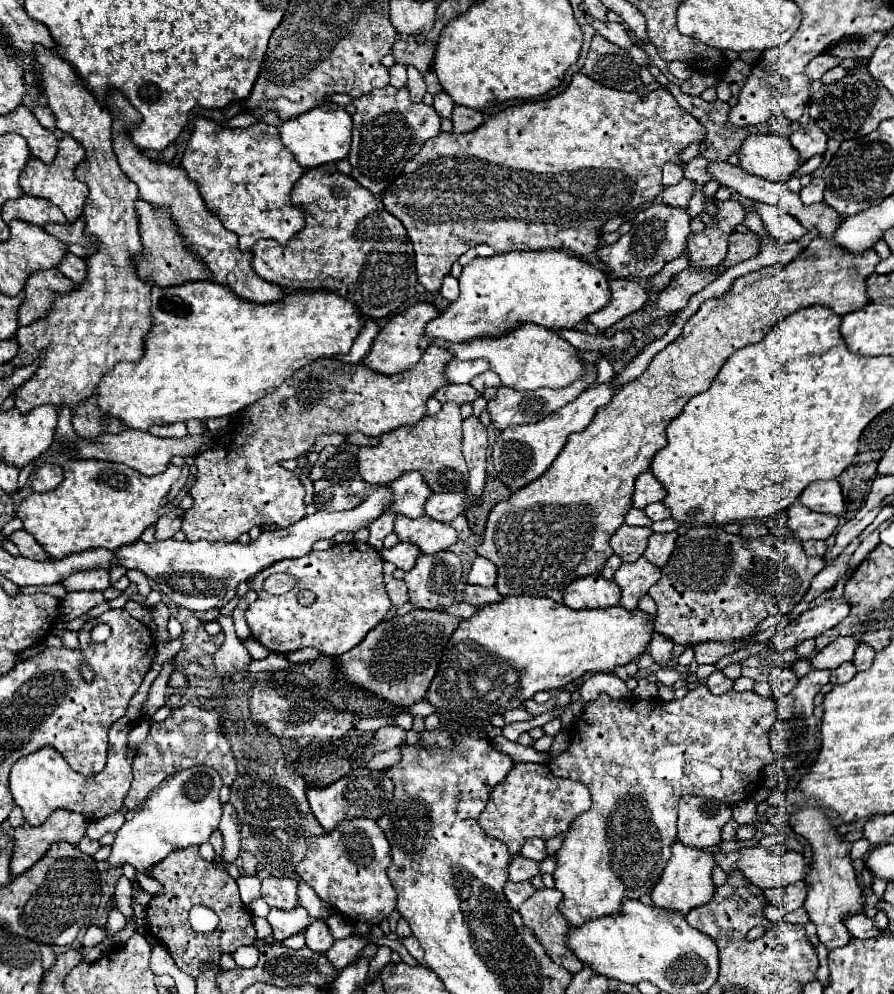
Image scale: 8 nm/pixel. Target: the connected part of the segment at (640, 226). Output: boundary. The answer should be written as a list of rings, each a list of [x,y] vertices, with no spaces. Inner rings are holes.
[[[655,201],[636,212],[633,229],[627,235],[621,235],[613,245],[601,245],[597,249],[597,257],[607,265],[605,273],[611,279],[643,279],[659,273],[665,263],[679,257],[685,249],[689,233],[689,215],[685,209],[673,209]]]

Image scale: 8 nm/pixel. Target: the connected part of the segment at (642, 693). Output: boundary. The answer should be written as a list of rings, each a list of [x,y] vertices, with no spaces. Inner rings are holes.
[[[640,679],[637,688],[633,691],[633,695],[637,699],[649,701],[649,699],[657,698],[658,687],[656,683],[648,682],[646,679]]]

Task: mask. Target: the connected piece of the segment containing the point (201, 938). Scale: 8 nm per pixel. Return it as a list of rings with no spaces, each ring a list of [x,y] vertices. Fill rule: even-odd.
[[[187,847],[171,853],[151,869],[151,877],[163,883],[163,891],[149,903],[147,931],[167,947],[177,967],[187,975],[197,977],[201,973],[201,965],[207,961],[219,961],[221,953],[235,953],[241,945],[253,945],[253,919],[239,899],[235,879],[221,865],[205,861],[199,855],[199,847]],[[193,905],[205,905],[219,915],[219,927],[215,933],[195,933],[191,929],[187,917]]]

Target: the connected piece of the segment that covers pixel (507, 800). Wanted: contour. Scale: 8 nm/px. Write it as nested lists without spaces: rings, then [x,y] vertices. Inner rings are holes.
[[[517,763],[511,773],[491,793],[487,809],[479,817],[479,825],[487,835],[503,841],[509,847],[511,857],[519,855],[525,839],[539,837],[543,841],[557,837],[569,829],[573,819],[591,807],[589,789],[583,789],[579,781],[555,777],[547,765],[541,763]]]

